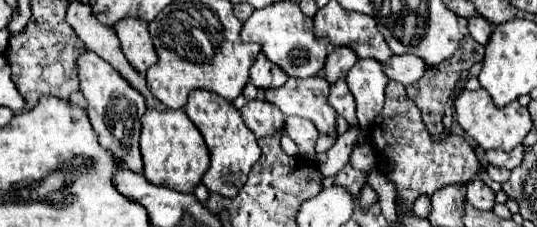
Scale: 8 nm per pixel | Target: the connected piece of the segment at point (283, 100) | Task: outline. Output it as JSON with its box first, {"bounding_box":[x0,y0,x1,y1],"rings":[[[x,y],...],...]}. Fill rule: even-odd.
{"bounding_box":[266,76,336,134],"rings":[[[290,76],[280,88],[268,88],[266,100],[278,106],[286,116],[302,116],[316,124],[320,134],[334,132],[336,112],[328,104],[330,84],[322,76]]]}

